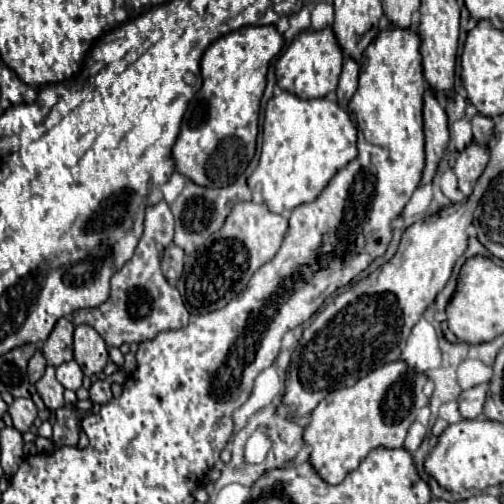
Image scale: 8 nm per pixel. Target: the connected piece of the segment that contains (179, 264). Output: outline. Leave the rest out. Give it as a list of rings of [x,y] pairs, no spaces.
[[[171,245],[165,249],[161,267],[163,267],[163,273],[171,285],[177,285],[177,279],[183,273],[183,257],[185,257],[185,253],[177,245]]]

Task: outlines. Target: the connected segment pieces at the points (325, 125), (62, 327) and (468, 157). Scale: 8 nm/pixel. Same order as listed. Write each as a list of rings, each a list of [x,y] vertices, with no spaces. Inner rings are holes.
[[[281,91],[277,97],[273,97],[267,103],[262,133],[263,147],[261,147],[259,165],[251,173],[251,177],[247,179],[247,185],[251,189],[255,189],[255,187],[261,189],[263,201],[273,213],[285,213],[285,211],[295,209],[297,205],[315,201],[315,197],[319,197],[319,193],[327,187],[331,177],[339,169],[343,169],[343,165],[347,165],[349,161],[353,161],[357,157],[357,147],[355,147],[357,129],[351,123],[349,113],[345,109],[341,109],[337,105],[337,101],[331,99],[331,97],[303,101],[297,95],[293,95],[293,93]]]
[[[61,317],[43,343],[43,353],[47,359],[47,365],[59,367],[65,361],[73,359],[73,323],[67,317]]]
[[[475,141],[471,145],[467,145],[467,149],[463,149],[457,155],[453,171],[459,179],[459,189],[463,191],[465,197],[471,195],[475,181],[479,179],[479,175],[487,167],[487,161],[489,161],[489,149],[485,145],[475,143]]]

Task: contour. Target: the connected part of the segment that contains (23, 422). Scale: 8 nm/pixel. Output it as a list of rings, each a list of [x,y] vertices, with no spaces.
[[[15,399],[9,407],[9,415],[13,419],[13,427],[21,433],[29,431],[29,427],[35,423],[37,419],[37,407],[31,399]]]

